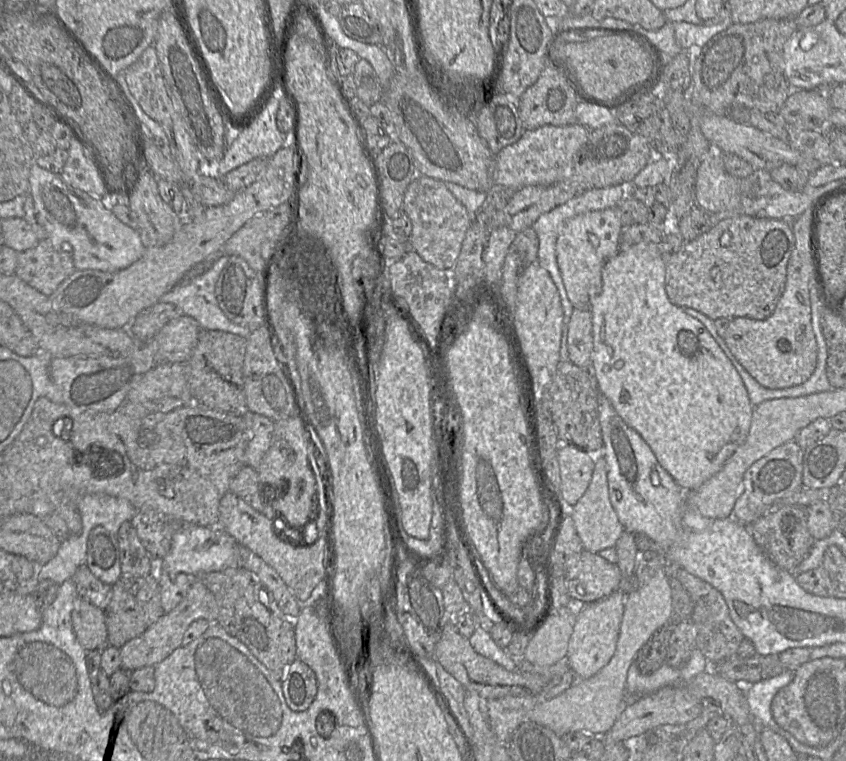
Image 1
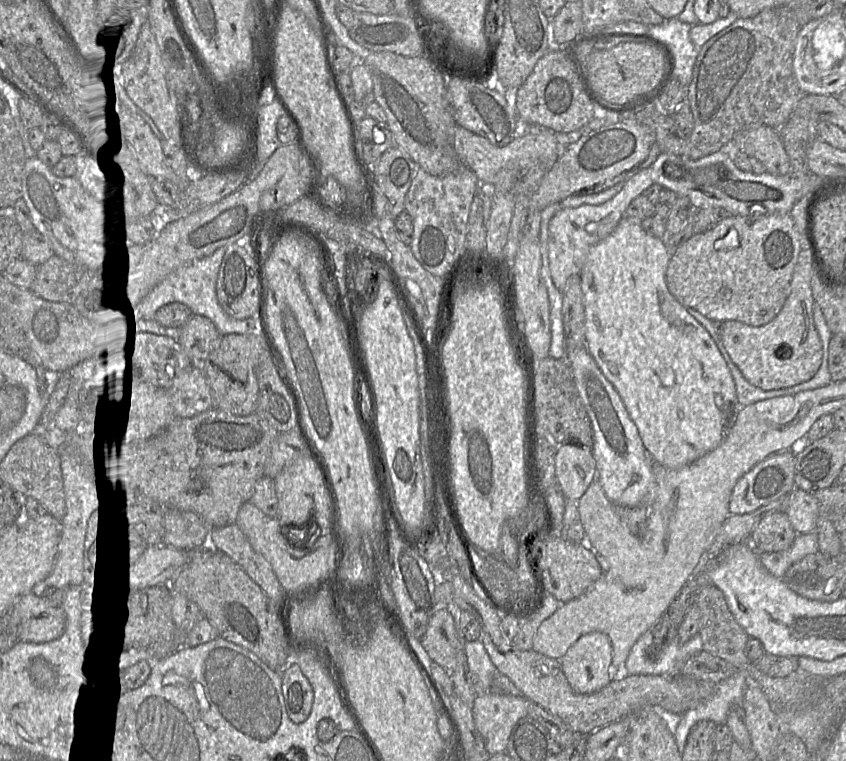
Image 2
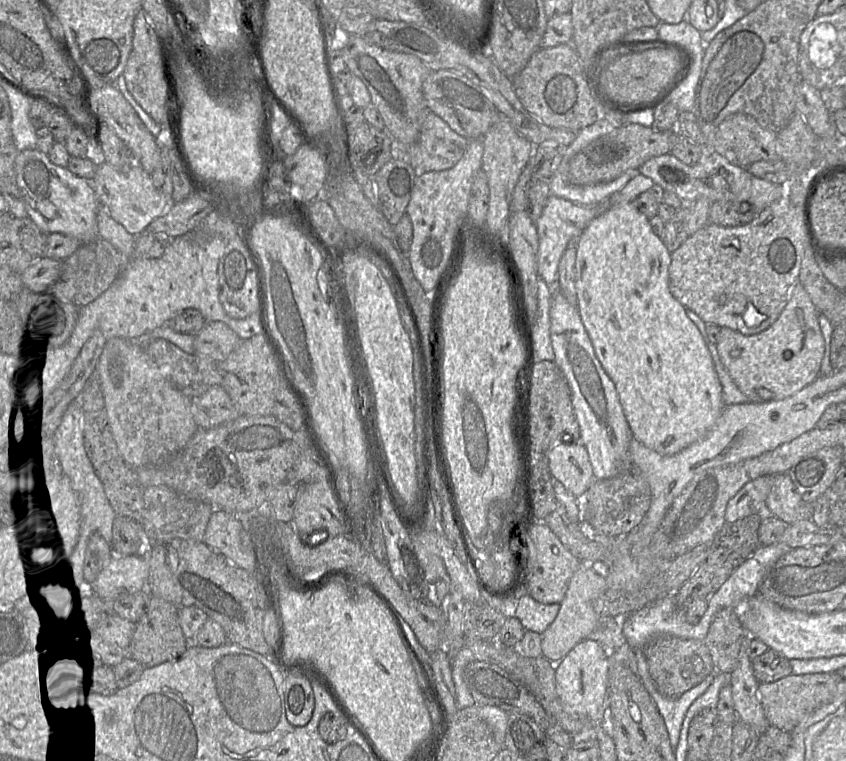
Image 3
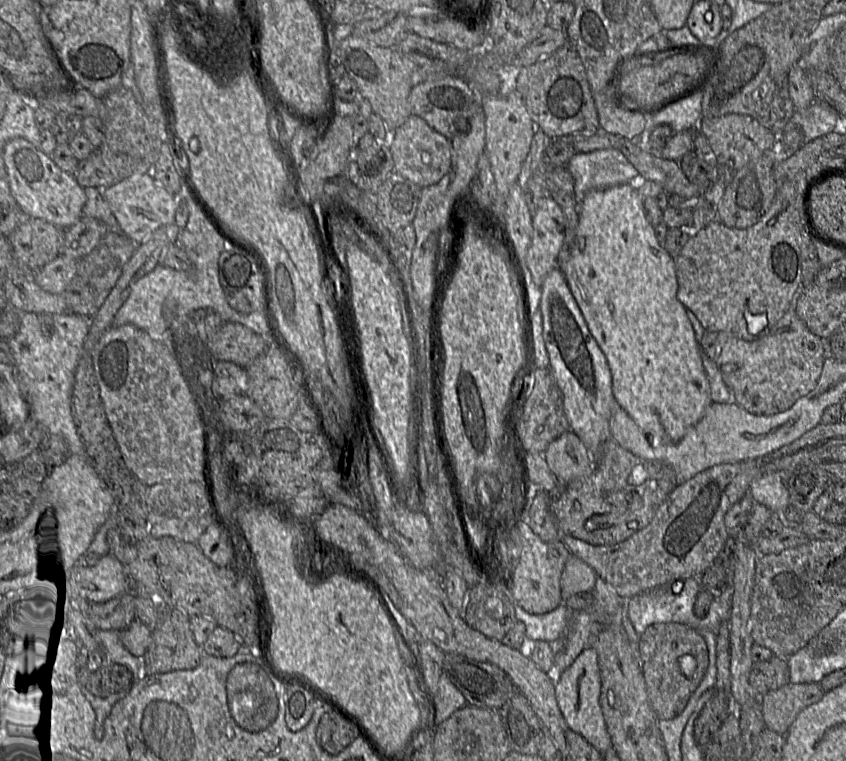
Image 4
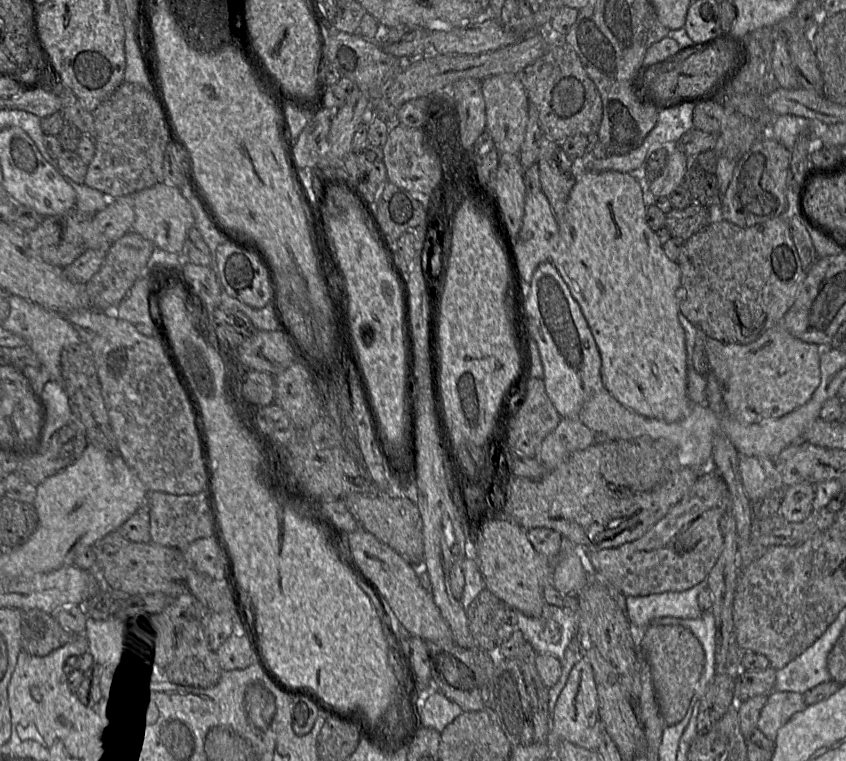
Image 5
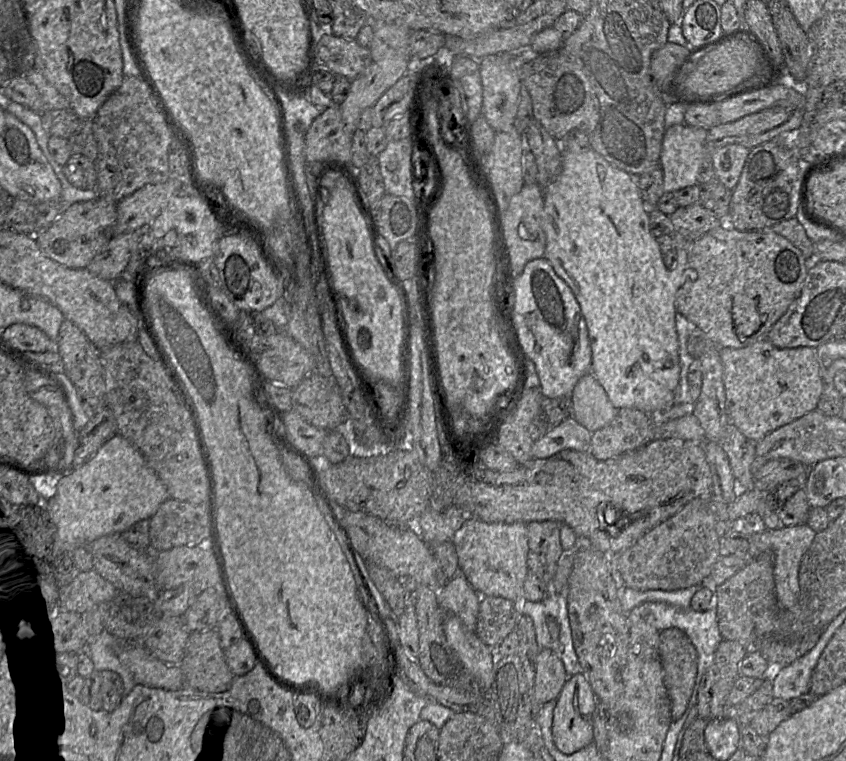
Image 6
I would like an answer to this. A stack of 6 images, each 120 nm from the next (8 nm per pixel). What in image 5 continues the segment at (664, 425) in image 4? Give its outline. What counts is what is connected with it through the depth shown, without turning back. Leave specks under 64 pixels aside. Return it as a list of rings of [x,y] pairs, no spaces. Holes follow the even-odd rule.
[[[590,171],[578,172],[575,184],[567,200],[566,210],[559,224],[559,241],[555,247],[550,262],[555,266],[572,294],[579,304],[587,321],[594,340],[601,355],[601,379],[607,391],[622,405],[632,411],[655,418],[667,423],[678,422],[689,414],[691,403],[687,396],[687,353],[685,347],[685,333],[678,320],[679,304],[675,296],[681,284],[681,271],[677,262],[671,261],[663,251],[656,233],[650,229],[646,222],[646,208],[649,196],[646,185],[640,178],[629,173],[618,171]]]

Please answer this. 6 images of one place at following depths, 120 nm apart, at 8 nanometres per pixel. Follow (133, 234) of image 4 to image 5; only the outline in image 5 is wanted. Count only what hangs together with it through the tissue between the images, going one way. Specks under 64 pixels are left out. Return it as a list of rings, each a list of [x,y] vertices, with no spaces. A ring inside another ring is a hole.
[[[165,181],[138,191],[127,197],[127,203],[135,212],[132,230],[151,241],[155,247],[169,253],[182,256],[184,241],[188,230],[195,225],[192,208],[178,187]]]

